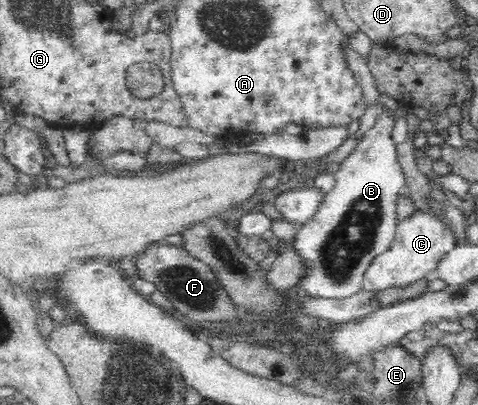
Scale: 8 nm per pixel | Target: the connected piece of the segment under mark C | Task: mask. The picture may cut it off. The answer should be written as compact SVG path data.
M441 204L441 206L445 211L443 218L442 216L438 216L438 214L434 213L431 209L417 209L410 218L406 218L406 220L402 220L402 222L398 224L396 238L394 238L394 243L390 246L390 250L384 252L381 256L376 256L376 259L365 272L363 278L364 290L368 292L370 292L370 290L383 291L392 288L392 286L408 286L408 284L412 284L412 282L422 280L434 274L436 267L440 264L440 260L458 245L455 232L450 222L446 223L446 206L450 206L450 204Z

